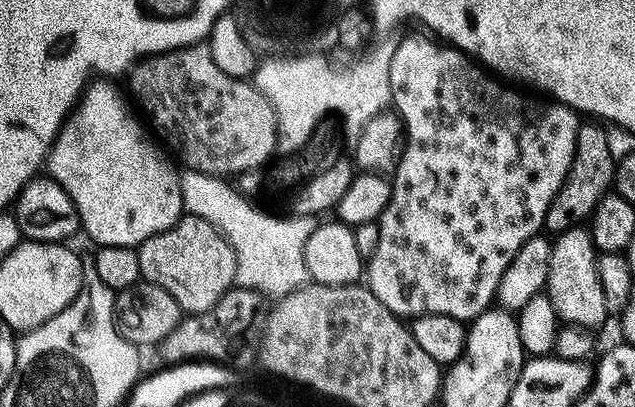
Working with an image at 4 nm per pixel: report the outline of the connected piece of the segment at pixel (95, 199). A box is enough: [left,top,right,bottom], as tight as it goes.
[46,77,184,248]

